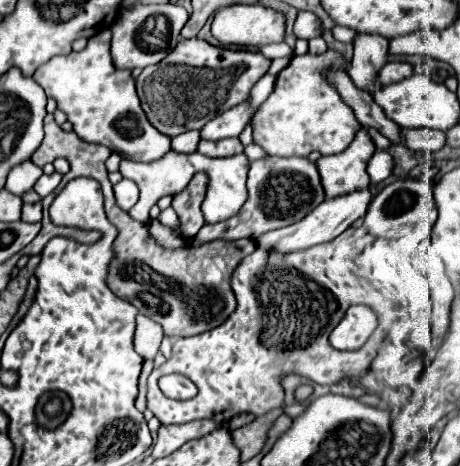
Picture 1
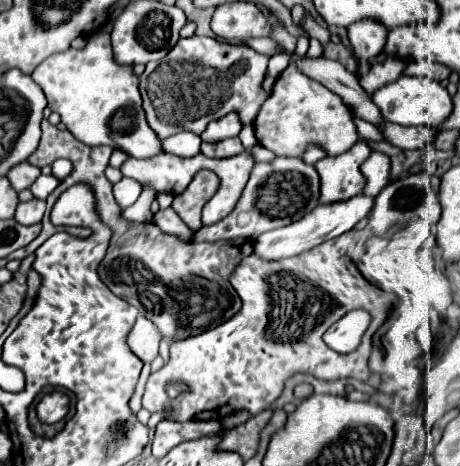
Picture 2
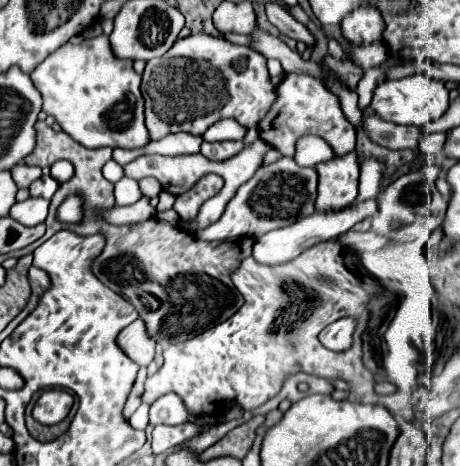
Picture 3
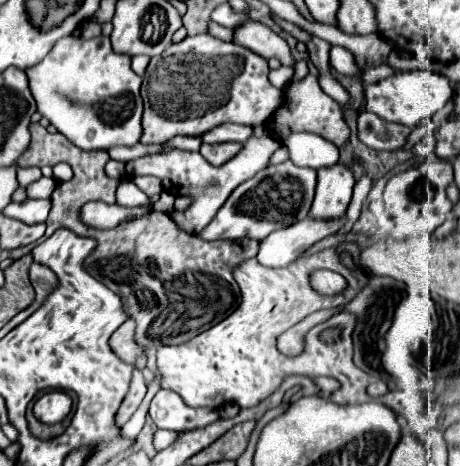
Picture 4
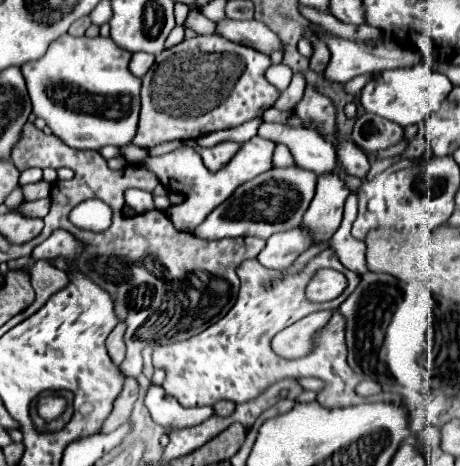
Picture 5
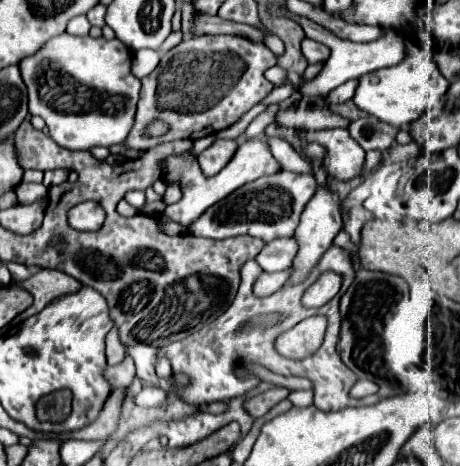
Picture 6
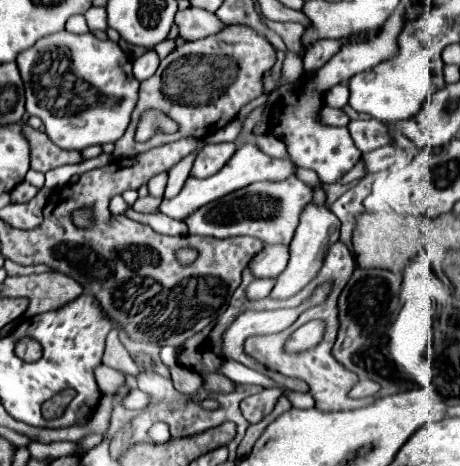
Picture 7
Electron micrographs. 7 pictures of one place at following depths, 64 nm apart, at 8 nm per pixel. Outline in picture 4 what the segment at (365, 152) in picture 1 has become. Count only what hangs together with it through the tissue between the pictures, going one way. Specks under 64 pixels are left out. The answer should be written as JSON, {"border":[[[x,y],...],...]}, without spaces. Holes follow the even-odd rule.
{"border":[[[344,164],[318,170],[318,186],[308,216],[312,220],[338,220],[344,216],[354,188],[352,170]]]}

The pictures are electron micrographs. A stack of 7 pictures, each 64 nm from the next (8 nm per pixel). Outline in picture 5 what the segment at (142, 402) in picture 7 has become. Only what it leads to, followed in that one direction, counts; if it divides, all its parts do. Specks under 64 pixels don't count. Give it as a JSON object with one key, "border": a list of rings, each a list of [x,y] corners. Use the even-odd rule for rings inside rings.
{"border":[[[150,384],[144,396],[144,406],[148,408],[152,418],[164,428],[182,428],[184,424],[200,424],[214,414],[210,406],[204,408],[182,408],[176,404],[174,396],[168,396],[160,386]]]}

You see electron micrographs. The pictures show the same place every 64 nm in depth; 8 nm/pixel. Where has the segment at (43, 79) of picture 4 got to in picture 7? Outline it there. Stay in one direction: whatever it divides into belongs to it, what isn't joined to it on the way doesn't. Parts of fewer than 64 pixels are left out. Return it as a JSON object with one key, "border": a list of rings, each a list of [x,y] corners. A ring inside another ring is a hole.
{"border":[[[68,30],[54,32],[50,36],[40,38],[28,50],[16,56],[16,64],[20,76],[24,80],[26,92],[26,112],[30,116],[38,116],[44,126],[48,138],[62,150],[84,150],[94,144],[116,142],[124,128],[130,122],[130,114],[138,100],[138,80],[132,74],[132,60],[122,52],[122,48],[112,40],[98,40],[92,32],[72,34]]]}

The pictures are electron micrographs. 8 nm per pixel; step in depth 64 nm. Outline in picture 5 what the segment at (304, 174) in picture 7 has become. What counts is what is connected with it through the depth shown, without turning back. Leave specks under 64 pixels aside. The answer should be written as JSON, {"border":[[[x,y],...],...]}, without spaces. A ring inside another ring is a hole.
{"border":[[[276,144],[276,150],[274,150],[274,166],[296,166],[288,146],[284,144]]]}

